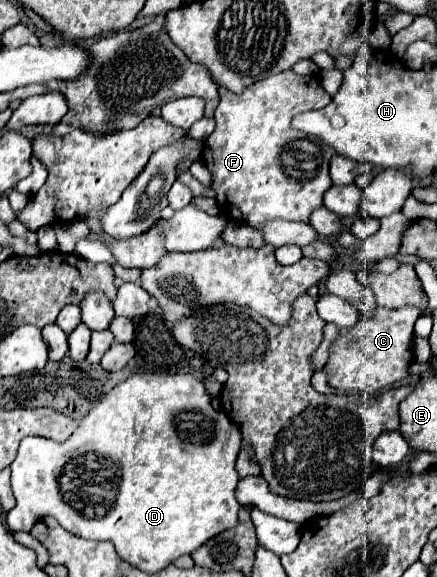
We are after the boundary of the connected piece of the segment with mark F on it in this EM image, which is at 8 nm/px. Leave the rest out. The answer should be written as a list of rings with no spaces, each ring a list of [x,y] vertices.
[[[289,69],[281,75],[273,75],[269,79],[253,83],[241,95],[219,87],[219,97],[221,99],[215,109],[217,125],[211,137],[205,141],[201,161],[213,173],[213,189],[221,213],[225,213],[231,221],[245,223],[255,229],[261,229],[273,219],[309,221],[309,215],[317,207],[323,207],[323,193],[333,185],[333,181],[329,179],[329,161],[335,151],[329,145],[321,143],[321,139],[295,131],[291,127],[291,119],[297,113],[329,105],[331,95],[325,93],[315,75],[297,75]]]

